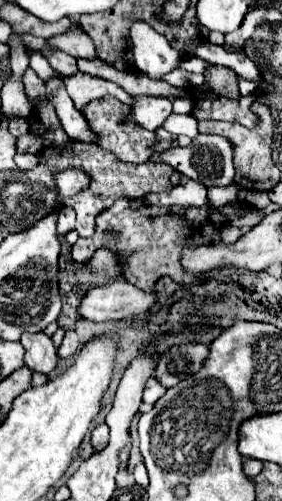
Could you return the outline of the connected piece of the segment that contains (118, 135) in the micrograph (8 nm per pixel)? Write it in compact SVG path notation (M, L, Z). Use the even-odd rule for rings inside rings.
M108 95L108 97L96 99L96 101L90 101L88 105L84 105L82 113L88 121L88 127L96 135L96 143L102 149L116 153L116 157L120 157L120 161L126 161L126 163L146 163L148 157L152 155L150 145L156 143L156 135L150 131L144 131L138 123L132 123L130 119L126 119L128 109L130 109L128 105L124 105L116 97Z

